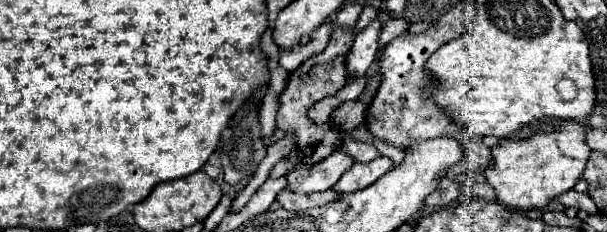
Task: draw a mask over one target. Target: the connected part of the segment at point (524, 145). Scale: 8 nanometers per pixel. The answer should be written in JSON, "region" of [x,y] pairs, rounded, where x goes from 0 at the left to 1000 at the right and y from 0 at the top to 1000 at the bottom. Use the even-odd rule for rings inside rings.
{"region":[[[926,522],[919,539],[919,565],[909,565],[909,573],[886,573],[870,599],[827,599],[824,625],[811,642],[814,728],[801,728],[797,763],[801,763],[801,789],[817,823],[820,875],[840,901],[860,901],[860,909],[896,901],[913,849],[939,823],[952,789],[969,677],[972,677],[972,634],[965,625],[962,547],[946,522]]]}

